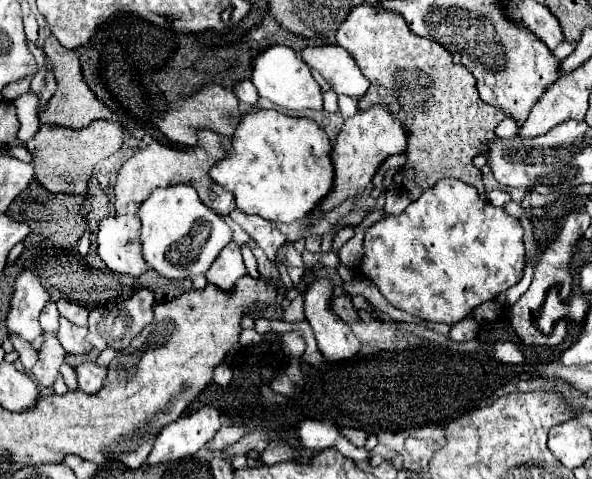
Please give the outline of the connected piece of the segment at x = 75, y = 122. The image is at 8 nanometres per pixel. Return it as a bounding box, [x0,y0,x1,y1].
[39,36,111,128]

